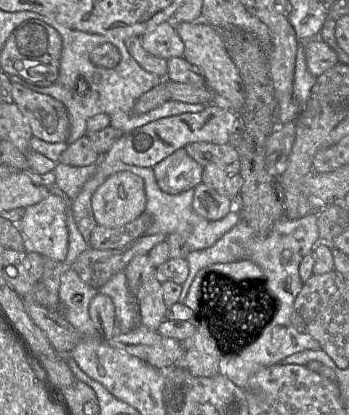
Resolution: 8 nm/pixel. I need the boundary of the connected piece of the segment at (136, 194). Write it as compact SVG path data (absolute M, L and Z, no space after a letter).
M130 171L114 173L93 193L91 204L97 225L123 226L145 212L144 181Z

